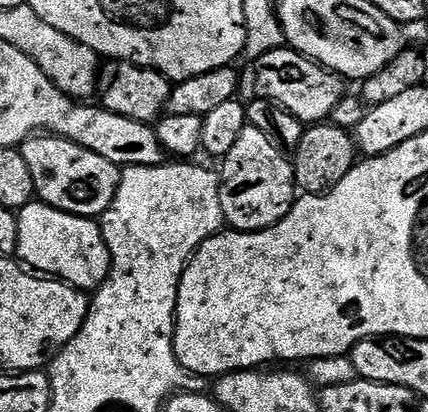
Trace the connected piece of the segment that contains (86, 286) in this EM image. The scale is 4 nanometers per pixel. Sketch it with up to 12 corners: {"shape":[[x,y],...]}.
{"shape":[[34,201],[16,258],[86,293],[109,276],[96,218]]}

